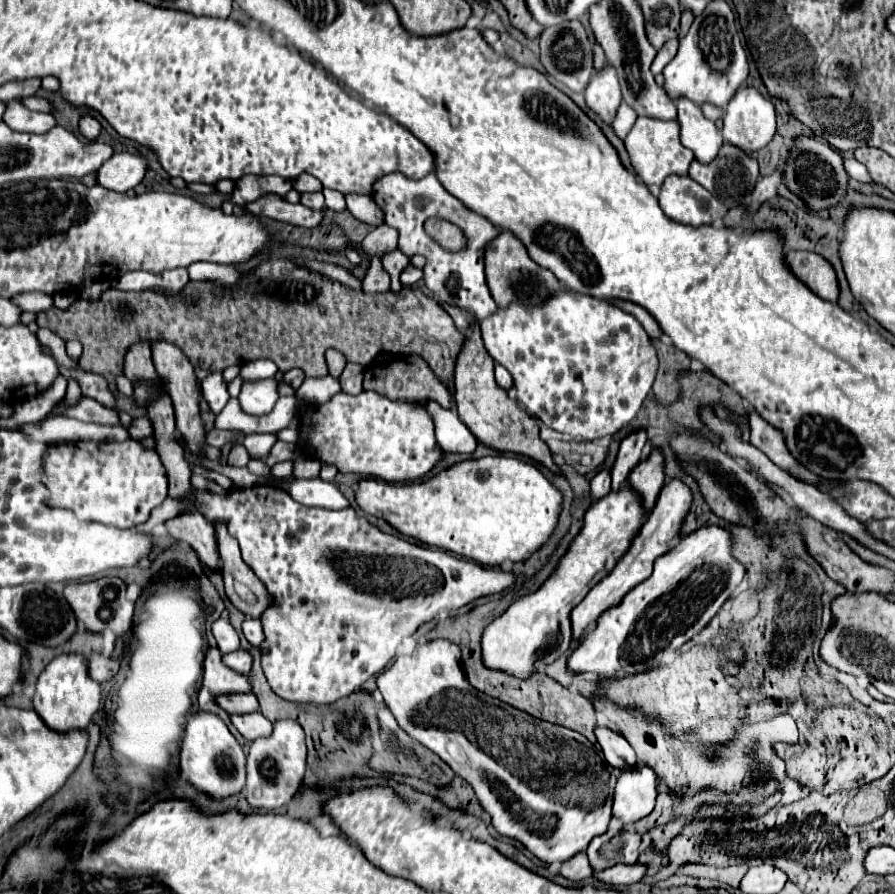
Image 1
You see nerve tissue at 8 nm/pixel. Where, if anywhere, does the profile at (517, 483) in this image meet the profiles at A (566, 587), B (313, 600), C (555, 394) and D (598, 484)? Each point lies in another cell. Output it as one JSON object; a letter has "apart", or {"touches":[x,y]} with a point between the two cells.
{"A":"apart","B":{"touches":[463,557]},"C":"apart","D":"apart"}

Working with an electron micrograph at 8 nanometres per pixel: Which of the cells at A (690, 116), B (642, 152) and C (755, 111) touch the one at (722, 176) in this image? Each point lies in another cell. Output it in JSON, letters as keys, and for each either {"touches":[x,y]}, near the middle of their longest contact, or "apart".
{"A":{"touches":[712,160]},"B":{"touches":[689,165]},"C":{"touches":[738,147]}}

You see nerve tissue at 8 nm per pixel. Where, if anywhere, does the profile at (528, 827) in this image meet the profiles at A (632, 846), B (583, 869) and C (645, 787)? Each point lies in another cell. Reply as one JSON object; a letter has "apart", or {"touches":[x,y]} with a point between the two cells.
{"A":{"touches":[592,839]},"B":{"touches":[573,855]},"C":{"touches":[613,791]}}

